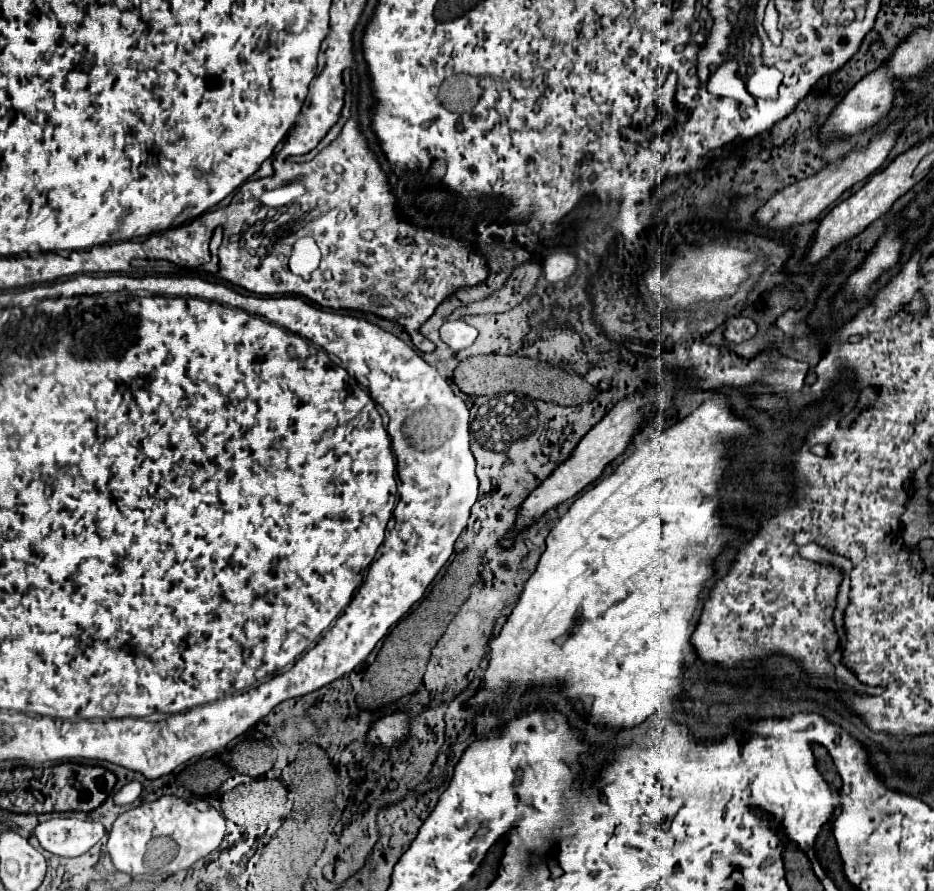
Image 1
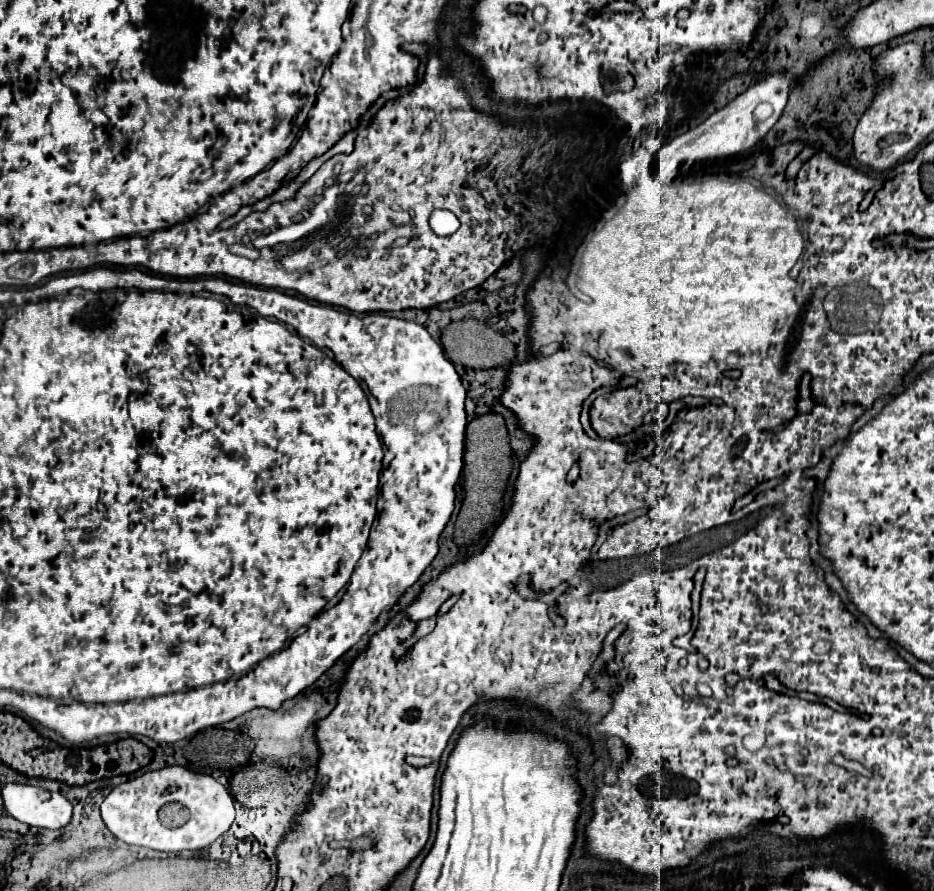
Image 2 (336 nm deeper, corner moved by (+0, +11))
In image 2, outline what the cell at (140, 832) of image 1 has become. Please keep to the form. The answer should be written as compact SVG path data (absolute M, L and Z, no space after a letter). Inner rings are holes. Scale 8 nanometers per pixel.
M166 766L118 784L102 802L102 820L126 844L164 852L198 852L228 832L234 822L234 800L212 776Z

